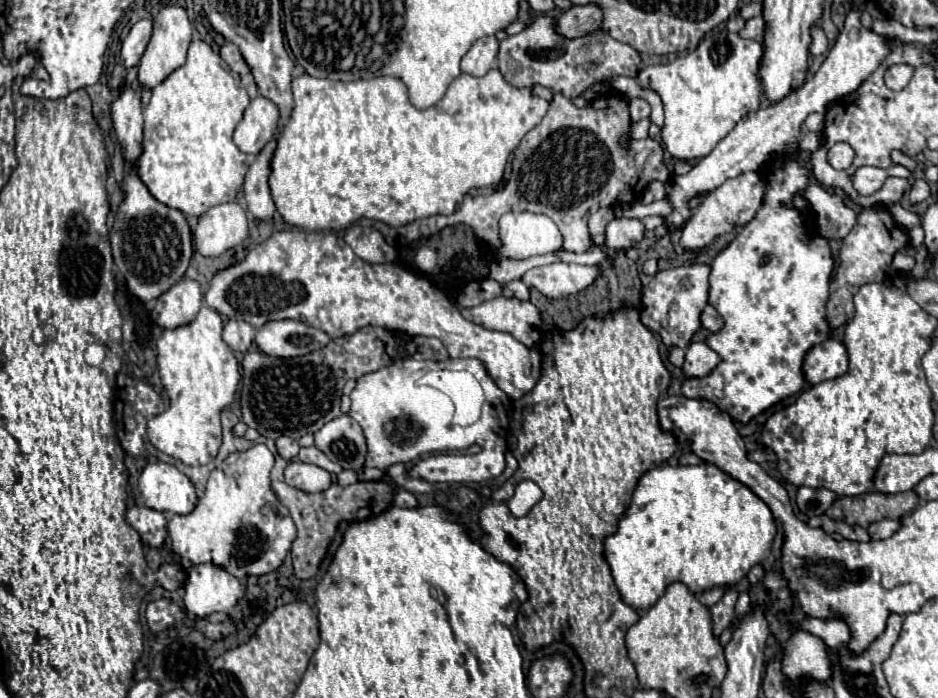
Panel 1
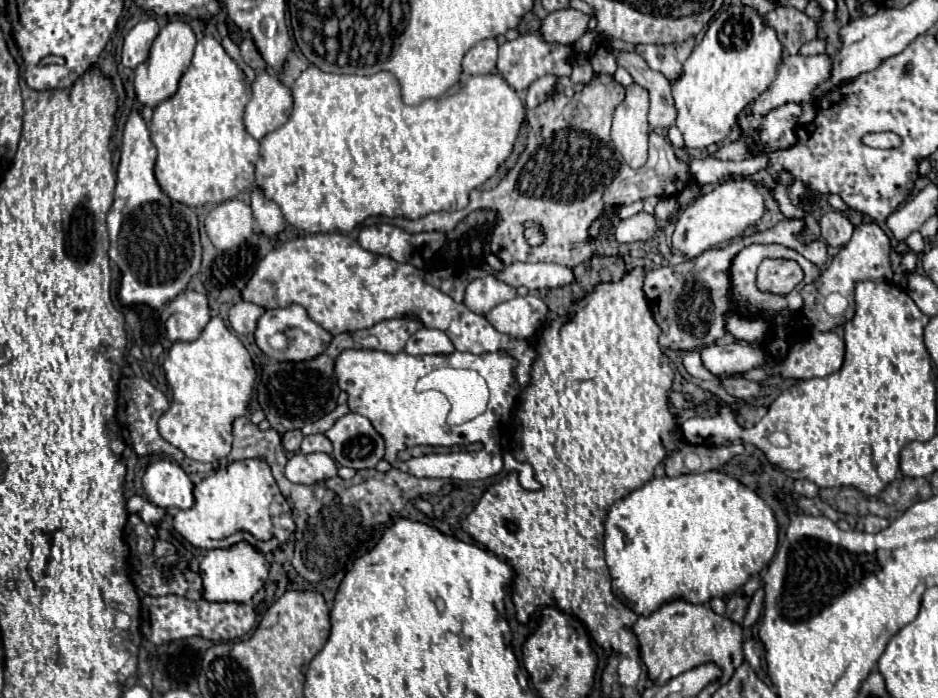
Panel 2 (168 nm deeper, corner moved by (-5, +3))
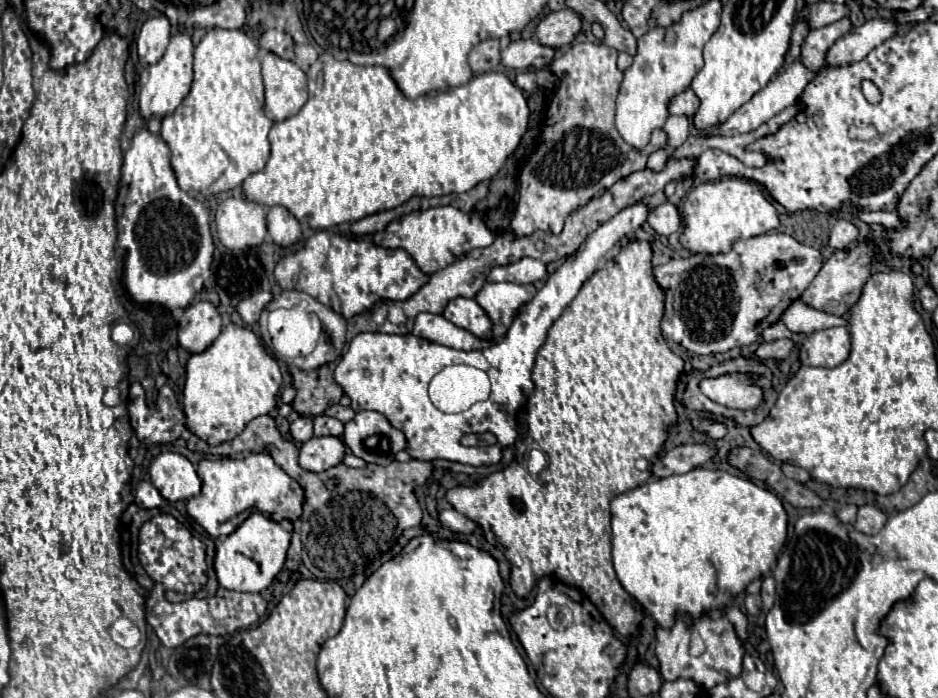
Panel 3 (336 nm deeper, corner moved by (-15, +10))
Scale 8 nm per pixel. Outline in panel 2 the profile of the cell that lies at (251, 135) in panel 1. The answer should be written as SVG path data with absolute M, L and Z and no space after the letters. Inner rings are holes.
M268 72L256 76L252 84L252 100L246 104L244 128L246 132L262 140L268 132L274 132L282 126L292 112L292 94L290 90Z

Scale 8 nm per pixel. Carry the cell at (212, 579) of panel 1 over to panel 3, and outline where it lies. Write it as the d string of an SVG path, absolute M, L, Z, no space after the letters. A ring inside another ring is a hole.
M252 513L234 533L224 537L222 543L216 547L214 569L220 587L232 591L250 591L250 593L258 593L266 589L280 573L286 561L290 539L292 539L292 523L288 519L276 523L266 515Z

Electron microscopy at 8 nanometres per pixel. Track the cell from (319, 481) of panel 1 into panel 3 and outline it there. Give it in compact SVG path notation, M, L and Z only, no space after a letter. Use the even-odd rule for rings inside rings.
M312 437L300 447L300 467L308 471L326 471L344 459L346 447L340 437Z

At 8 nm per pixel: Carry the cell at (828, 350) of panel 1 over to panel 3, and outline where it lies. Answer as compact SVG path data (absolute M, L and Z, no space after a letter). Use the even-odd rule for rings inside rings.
M832 327L810 333L800 347L800 363L836 367L850 355L850 333L846 327Z

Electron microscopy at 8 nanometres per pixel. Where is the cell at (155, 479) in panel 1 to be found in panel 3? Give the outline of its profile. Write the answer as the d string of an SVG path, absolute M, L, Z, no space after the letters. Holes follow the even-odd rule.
M160 453L150 465L150 479L166 501L190 499L200 493L200 477L180 453Z

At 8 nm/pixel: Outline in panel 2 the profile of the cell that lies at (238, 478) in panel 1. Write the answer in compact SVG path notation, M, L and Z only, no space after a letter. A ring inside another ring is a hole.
M248 458L228 464L206 476L194 488L194 506L174 516L174 530L192 546L206 550L210 540L222 540L238 532L248 532L258 542L270 542L270 548L282 548L294 534L292 510L280 494L266 460Z

